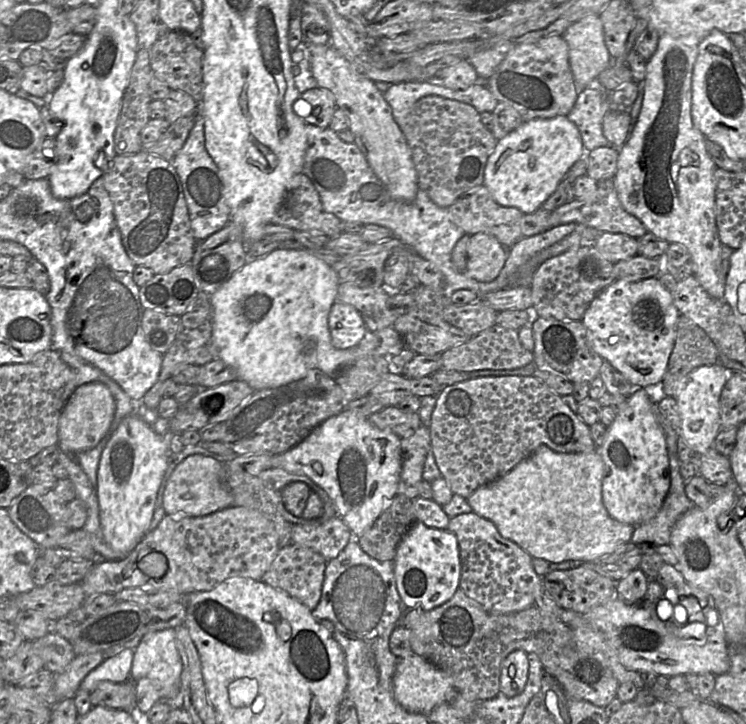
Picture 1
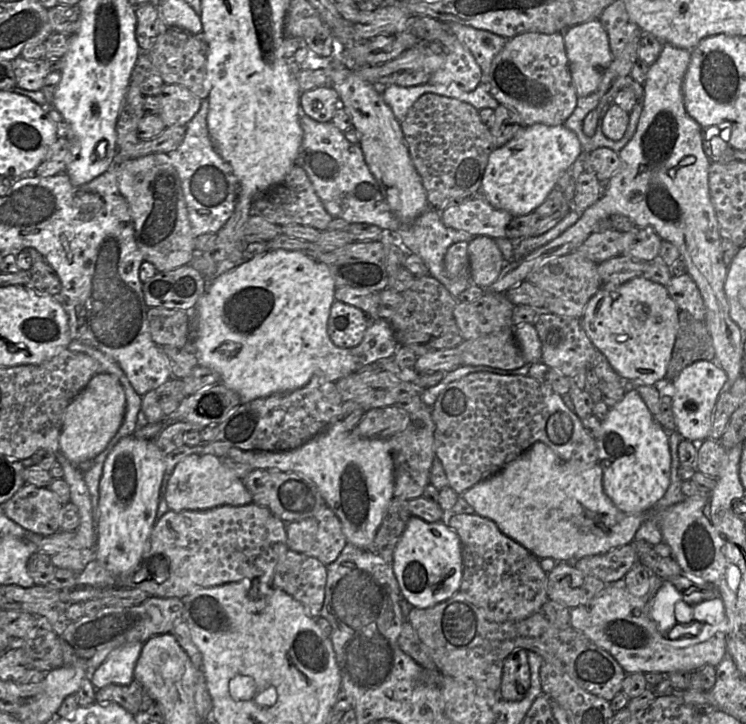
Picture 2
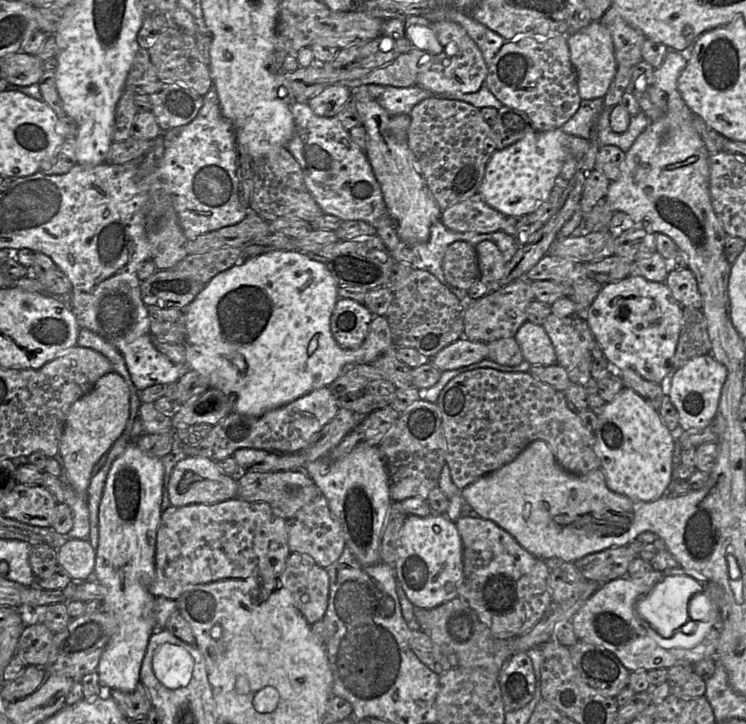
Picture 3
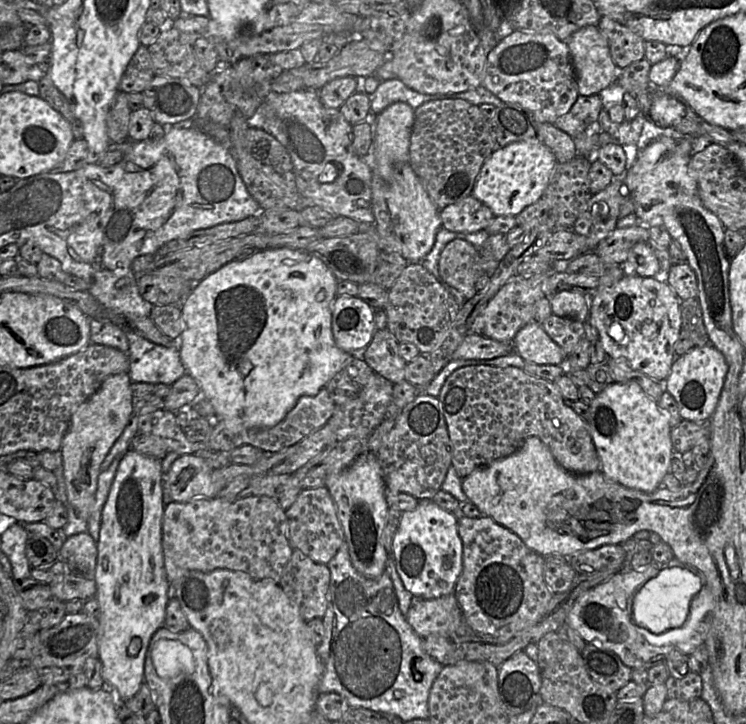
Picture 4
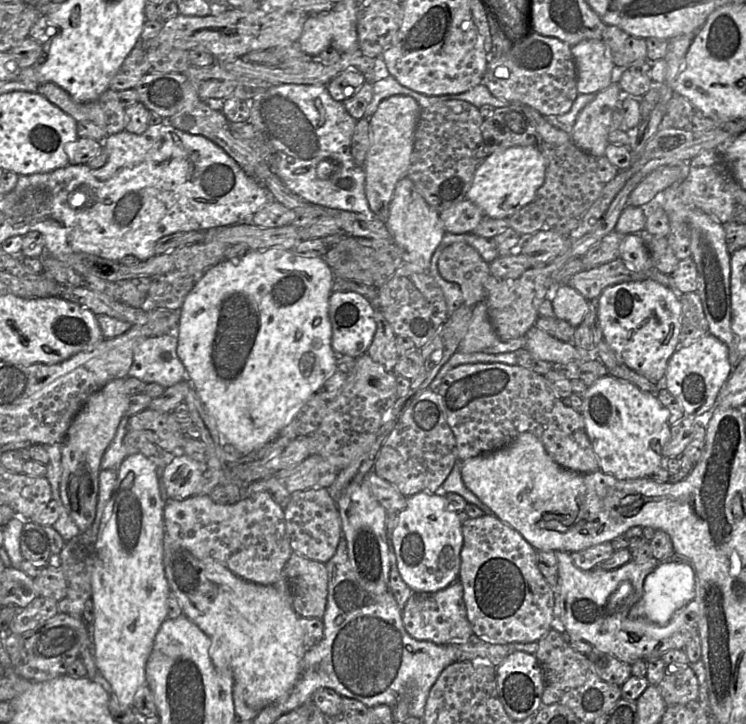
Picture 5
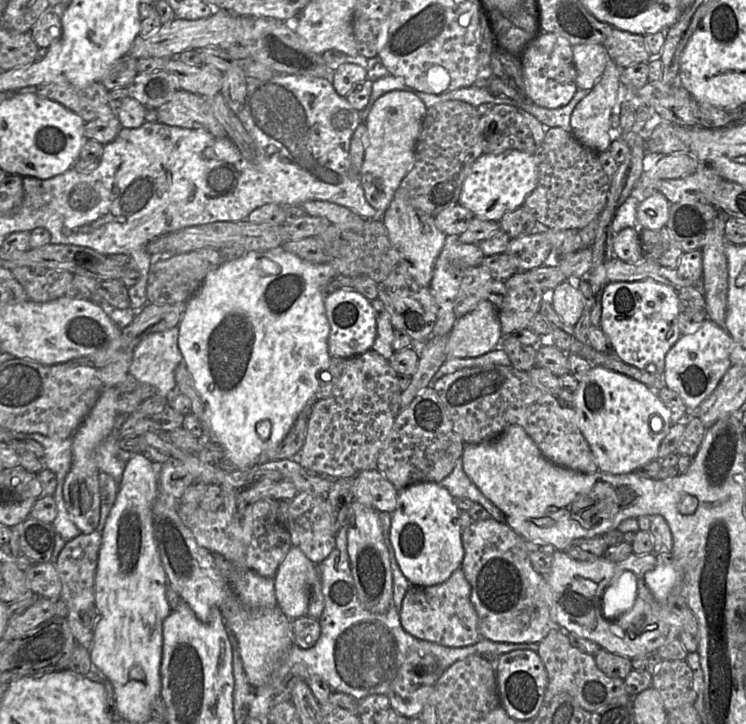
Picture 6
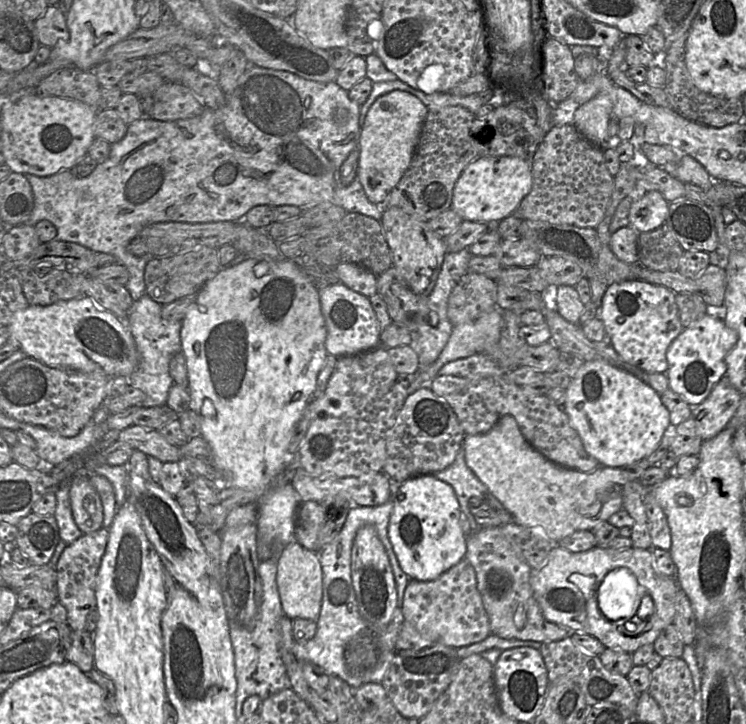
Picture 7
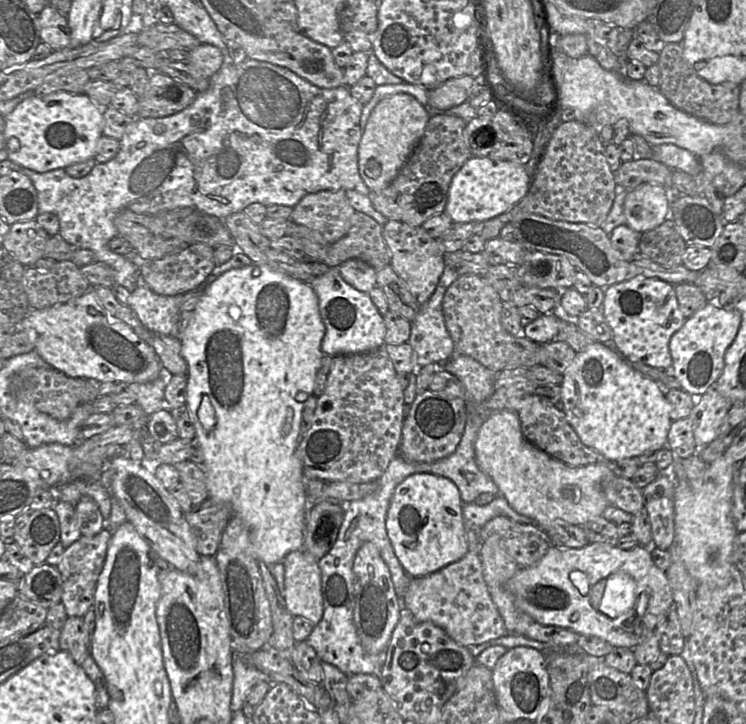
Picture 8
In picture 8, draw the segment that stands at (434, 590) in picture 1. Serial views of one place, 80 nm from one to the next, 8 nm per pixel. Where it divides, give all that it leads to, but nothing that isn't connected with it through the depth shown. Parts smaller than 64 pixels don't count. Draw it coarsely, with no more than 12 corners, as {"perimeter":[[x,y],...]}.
{"perimeter":[[415,473],[386,531],[409,576],[469,552],[458,487]]}

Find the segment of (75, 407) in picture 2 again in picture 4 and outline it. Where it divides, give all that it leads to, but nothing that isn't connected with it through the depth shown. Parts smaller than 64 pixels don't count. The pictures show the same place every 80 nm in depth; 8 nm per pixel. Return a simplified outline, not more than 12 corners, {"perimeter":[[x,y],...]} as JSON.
{"perimeter":[[127,373],[74,410],[62,439],[67,499],[87,521],[101,463],[132,415]]}

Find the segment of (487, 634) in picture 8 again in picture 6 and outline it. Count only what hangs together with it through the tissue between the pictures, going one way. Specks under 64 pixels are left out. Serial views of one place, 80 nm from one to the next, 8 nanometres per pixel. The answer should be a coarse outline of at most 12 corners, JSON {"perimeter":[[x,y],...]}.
{"perimeter":[[462,568],[410,585],[399,612],[413,637],[461,648],[481,636]]}

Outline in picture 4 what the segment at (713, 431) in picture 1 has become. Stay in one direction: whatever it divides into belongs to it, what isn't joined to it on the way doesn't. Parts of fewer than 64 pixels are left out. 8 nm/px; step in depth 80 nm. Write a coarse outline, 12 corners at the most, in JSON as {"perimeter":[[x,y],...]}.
{"perimeter":[[712,344],[665,379],[683,420],[709,422],[729,366]]}

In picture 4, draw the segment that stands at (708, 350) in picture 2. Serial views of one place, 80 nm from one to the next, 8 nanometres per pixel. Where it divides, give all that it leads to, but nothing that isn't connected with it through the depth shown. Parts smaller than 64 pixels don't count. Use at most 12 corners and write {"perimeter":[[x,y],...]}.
{"perimeter":[[698,298],[681,301],[677,356],[710,344]]}

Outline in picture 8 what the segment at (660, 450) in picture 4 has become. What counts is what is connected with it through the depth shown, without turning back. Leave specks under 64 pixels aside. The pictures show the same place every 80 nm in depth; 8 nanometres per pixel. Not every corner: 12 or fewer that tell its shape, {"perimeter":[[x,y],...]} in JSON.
{"perimeter":[[612,339],[563,374],[567,422],[607,460],[668,448],[671,407]]}

